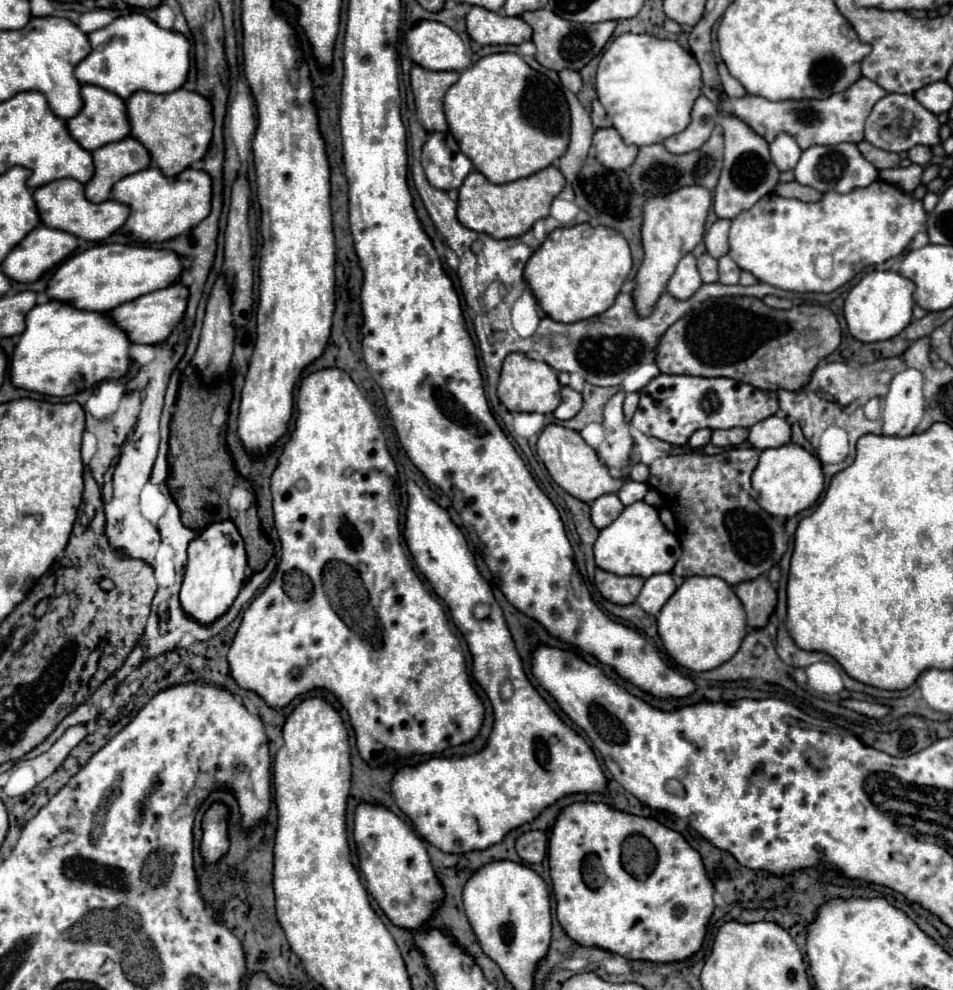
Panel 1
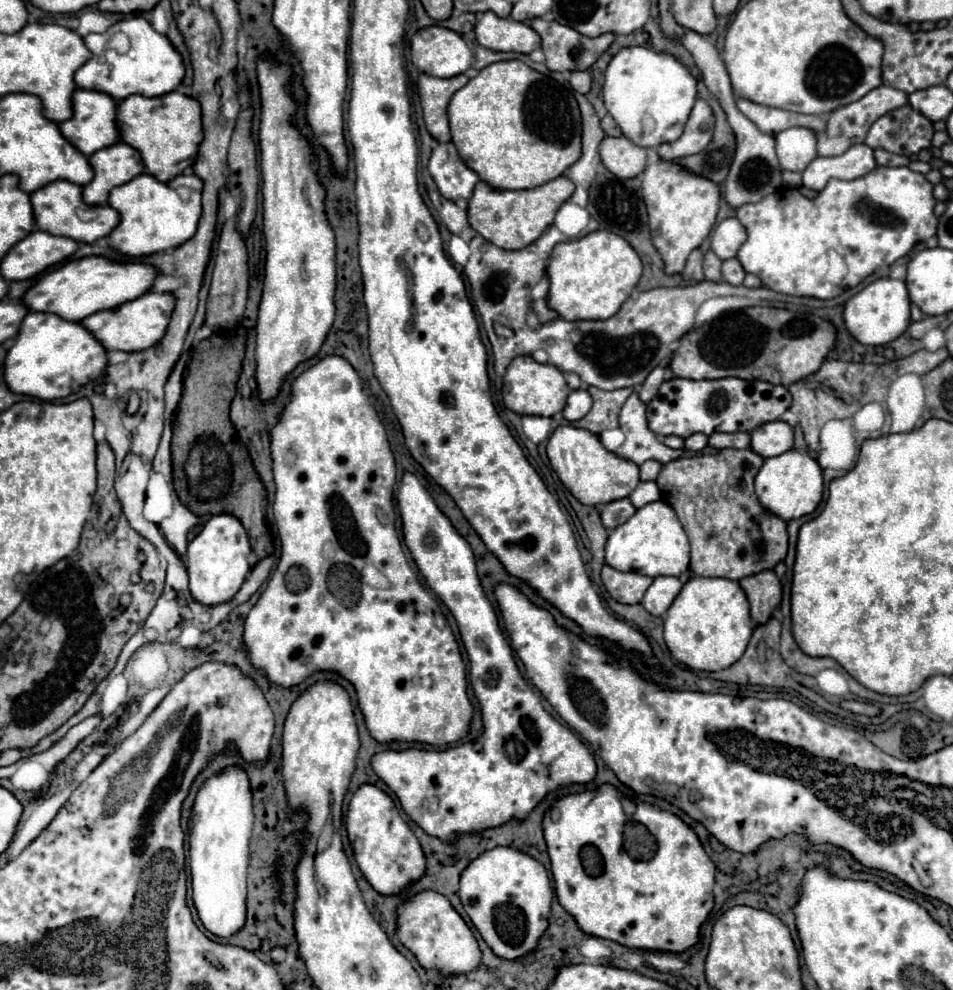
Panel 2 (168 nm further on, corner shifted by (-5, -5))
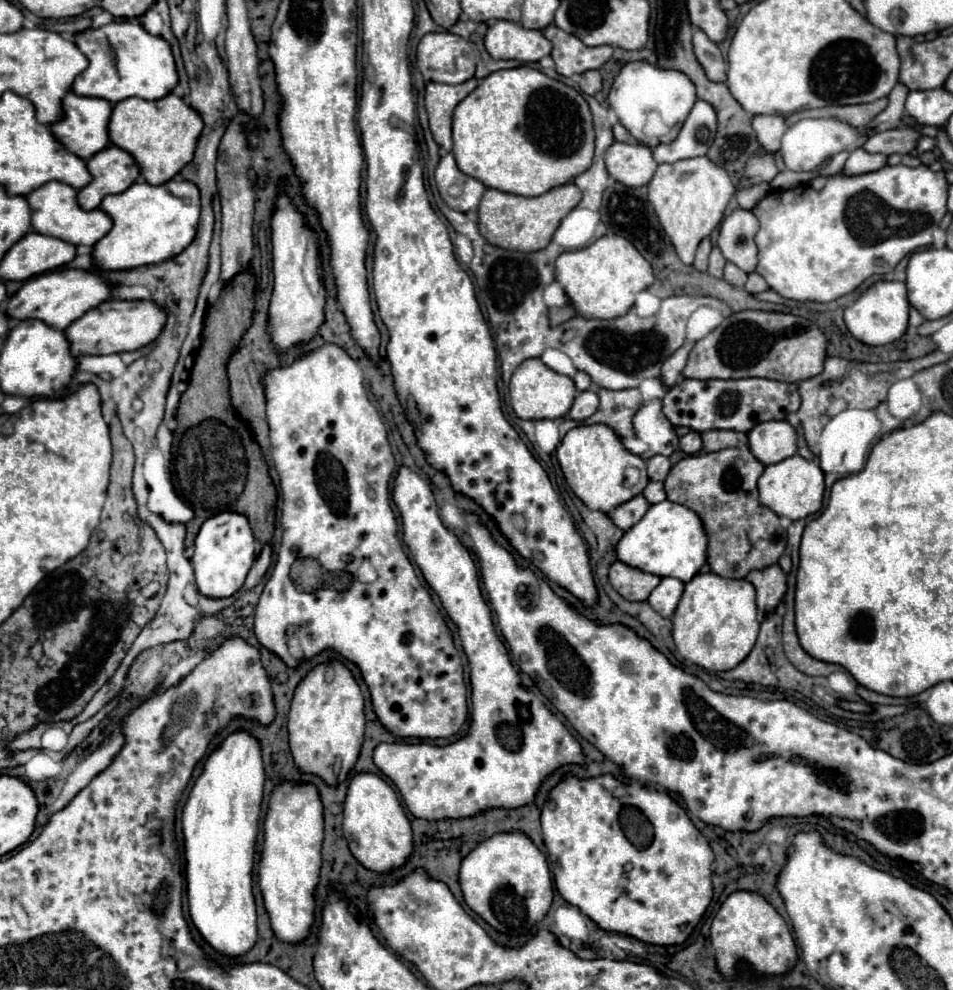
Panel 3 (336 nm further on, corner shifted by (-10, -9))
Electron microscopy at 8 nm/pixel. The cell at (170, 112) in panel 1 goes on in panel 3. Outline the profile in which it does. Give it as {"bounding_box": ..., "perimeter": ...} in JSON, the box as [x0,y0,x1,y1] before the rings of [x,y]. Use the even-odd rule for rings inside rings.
{"bounding_box":[107,93,203,185],"perimeter":[[[171,93],[157,101],[145,101],[139,97],[119,101],[113,107],[107,131],[113,145],[133,155],[141,177],[151,185],[161,185],[173,179],[185,167],[185,163],[193,159],[201,127],[203,123],[197,111],[185,105],[181,97]]]}

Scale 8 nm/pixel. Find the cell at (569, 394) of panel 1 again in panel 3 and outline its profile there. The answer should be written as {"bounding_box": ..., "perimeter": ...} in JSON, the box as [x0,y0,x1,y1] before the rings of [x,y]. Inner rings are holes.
{"bounding_box":[569,391,599,421],"perimeter":[[[581,391],[581,393],[577,393],[577,397],[575,397],[575,403],[573,403],[573,407],[571,407],[571,411],[569,411],[569,417],[571,419],[575,419],[575,421],[583,421],[583,419],[587,419],[589,415],[593,415],[595,411],[597,411],[597,407],[599,407],[599,397],[597,397],[597,393],[593,393],[593,391]]]}

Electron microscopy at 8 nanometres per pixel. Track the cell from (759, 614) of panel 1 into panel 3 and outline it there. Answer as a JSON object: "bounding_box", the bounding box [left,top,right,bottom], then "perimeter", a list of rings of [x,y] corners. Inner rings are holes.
{"bounding_box":[747,565,787,613],"perimeter":[[[769,565],[765,571],[749,571],[747,581],[755,585],[757,591],[757,607],[765,613],[771,613],[787,591],[785,573],[779,565]]]}

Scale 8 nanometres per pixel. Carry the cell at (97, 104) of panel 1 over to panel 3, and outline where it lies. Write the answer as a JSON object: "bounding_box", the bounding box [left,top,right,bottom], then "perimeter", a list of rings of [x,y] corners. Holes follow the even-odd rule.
{"bounding_box":[49,91,111,161],"perimeter":[[[69,91],[61,103],[63,103],[63,117],[59,121],[51,123],[49,127],[51,127],[51,133],[55,135],[55,139],[59,143],[63,143],[67,151],[71,151],[77,157],[87,161],[97,151],[101,151],[109,145],[109,133],[107,133],[109,115],[111,115],[111,103],[109,101],[89,99],[89,97],[81,97],[81,95],[75,95],[73,91]]]}

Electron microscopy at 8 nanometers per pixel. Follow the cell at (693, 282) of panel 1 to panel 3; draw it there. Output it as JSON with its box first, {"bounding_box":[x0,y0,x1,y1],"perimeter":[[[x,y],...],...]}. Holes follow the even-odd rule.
{"bounding_box":[693,237,711,271],"perimeter":[[[705,237],[705,239],[699,243],[699,247],[697,247],[695,263],[693,263],[699,271],[707,271],[707,257],[709,257],[709,251],[711,251],[711,239]]]}

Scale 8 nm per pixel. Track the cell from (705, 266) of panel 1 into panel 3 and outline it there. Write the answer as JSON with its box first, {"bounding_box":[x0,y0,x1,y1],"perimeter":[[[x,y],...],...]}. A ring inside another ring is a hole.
{"bounding_box":[709,247,725,277],"perimeter":[[[713,247],[713,251],[711,251],[711,255],[709,255],[709,273],[713,275],[713,277],[723,277],[723,267],[725,267],[725,257],[721,255],[721,251],[719,251],[719,247]]]}

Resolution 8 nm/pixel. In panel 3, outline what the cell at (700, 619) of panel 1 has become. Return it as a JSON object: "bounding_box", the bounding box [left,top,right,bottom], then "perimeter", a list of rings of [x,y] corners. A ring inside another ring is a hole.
{"bounding_box":[671,573,759,671],"perimeter":[[[699,573],[685,585],[671,621],[674,643],[685,659],[709,671],[733,669],[749,655],[759,635],[755,587],[747,579],[725,579],[717,573]]]}

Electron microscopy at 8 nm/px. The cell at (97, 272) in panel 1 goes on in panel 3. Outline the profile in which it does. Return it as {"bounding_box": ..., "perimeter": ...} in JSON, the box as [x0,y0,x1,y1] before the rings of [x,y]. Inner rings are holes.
{"bounding_box":[5,269,109,331],"perimeter":[[[57,269],[25,281],[21,289],[11,295],[5,313],[9,319],[39,319],[45,325],[63,331],[73,319],[77,319],[77,315],[83,315],[89,307],[97,307],[97,303],[103,301],[109,301],[109,285],[101,277],[81,269]]]}

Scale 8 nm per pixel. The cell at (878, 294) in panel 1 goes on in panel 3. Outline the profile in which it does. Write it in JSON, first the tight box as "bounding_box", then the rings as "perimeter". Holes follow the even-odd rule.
{"bounding_box":[843,281,909,345],"perimeter":[[[877,281],[873,283],[853,305],[849,305],[843,313],[847,331],[867,345],[887,345],[897,341],[907,329],[909,317],[909,299],[907,287],[901,281]]]}

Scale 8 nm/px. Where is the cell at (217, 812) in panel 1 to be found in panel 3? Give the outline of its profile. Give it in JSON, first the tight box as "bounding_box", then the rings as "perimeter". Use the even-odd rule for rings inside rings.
{"bounding_box":[183,731,265,957],"perimeter":[[[233,731],[207,759],[189,799],[183,807],[183,839],[185,839],[185,879],[189,915],[201,937],[221,955],[241,957],[257,941],[255,901],[253,901],[253,855],[259,831],[259,813],[263,799],[265,767],[259,741],[247,731]]]}

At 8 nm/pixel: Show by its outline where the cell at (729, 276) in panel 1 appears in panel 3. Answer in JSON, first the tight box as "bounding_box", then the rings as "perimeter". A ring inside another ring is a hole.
{"bounding_box":[723,263,747,287],"perimeter":[[[727,263],[727,265],[725,265],[725,275],[723,275],[723,279],[725,279],[729,285],[733,285],[733,287],[743,287],[745,281],[747,281],[747,273],[741,271],[737,265]]]}

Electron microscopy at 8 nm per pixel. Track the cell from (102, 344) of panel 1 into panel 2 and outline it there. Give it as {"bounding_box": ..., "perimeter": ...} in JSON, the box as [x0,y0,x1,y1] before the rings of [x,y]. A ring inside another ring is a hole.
{"bounding_box":[4,311,106,401],"perimeter":[[[30,311],[16,337],[14,347],[6,355],[4,381],[14,393],[30,395],[42,401],[64,399],[80,391],[86,383],[106,373],[104,345],[78,321],[66,321],[54,313]]]}

